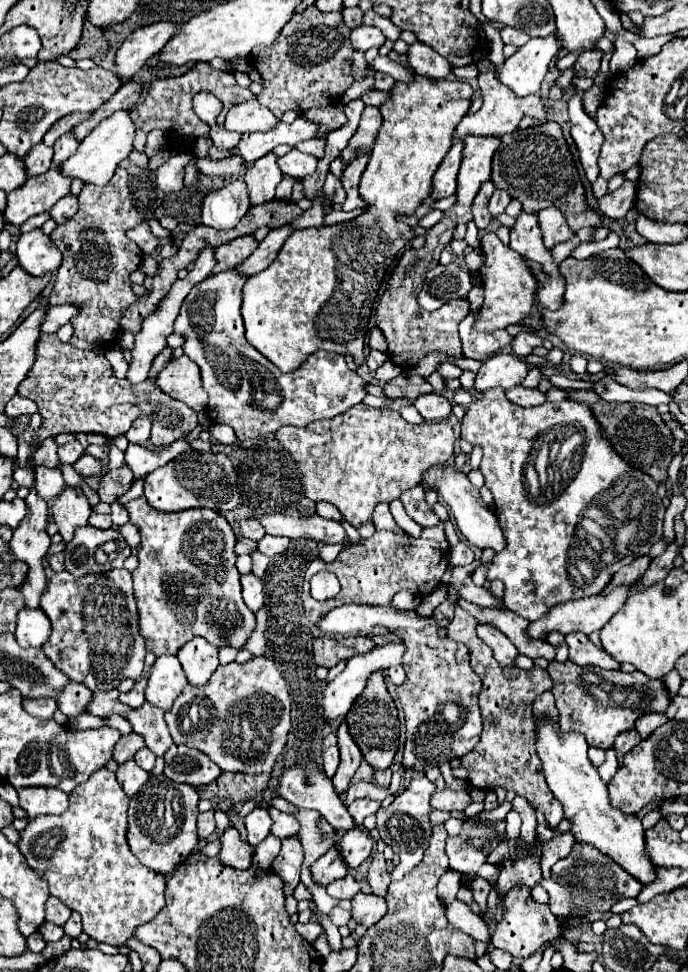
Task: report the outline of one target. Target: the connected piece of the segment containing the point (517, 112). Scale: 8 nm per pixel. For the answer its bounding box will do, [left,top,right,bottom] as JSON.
[454,68,546,140]

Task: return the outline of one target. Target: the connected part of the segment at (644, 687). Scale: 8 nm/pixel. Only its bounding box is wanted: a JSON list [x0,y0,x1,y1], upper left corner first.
[546,660,672,750]

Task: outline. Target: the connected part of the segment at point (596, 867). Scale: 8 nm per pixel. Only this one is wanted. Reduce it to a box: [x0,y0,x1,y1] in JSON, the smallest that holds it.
[540,842,642,920]

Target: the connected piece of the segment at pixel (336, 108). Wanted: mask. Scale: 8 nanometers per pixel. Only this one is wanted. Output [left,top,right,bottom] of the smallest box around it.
[304,102,348,136]

